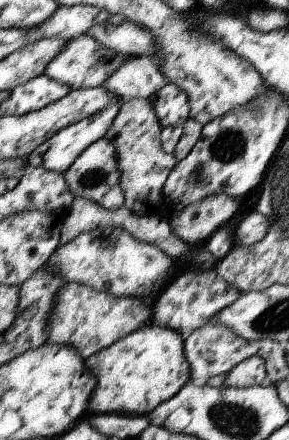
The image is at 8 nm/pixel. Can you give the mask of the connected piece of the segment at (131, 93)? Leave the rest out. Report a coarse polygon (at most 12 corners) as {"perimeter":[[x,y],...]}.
{"perimeter":[[149,56],[129,59],[103,87],[124,103],[168,83]]}

